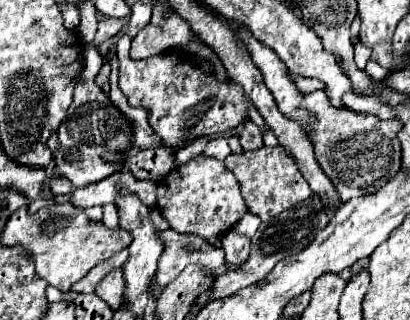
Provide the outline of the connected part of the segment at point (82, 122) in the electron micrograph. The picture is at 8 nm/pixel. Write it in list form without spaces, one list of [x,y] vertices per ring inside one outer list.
[[[85,46],[85,70],[81,80],[75,86],[73,104],[65,112],[65,122],[59,126],[59,148],[55,152],[55,170],[57,176],[67,178],[73,186],[87,186],[99,182],[119,170],[115,162],[105,162],[101,154],[105,150],[129,150],[133,146],[133,134],[129,122],[121,112],[111,104],[109,96],[93,82],[97,76],[97,66],[103,64],[103,58],[97,54],[95,46]]]

